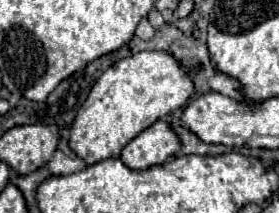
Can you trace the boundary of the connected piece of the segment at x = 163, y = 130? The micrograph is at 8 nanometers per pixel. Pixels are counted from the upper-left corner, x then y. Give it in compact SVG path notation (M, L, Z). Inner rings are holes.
M159 120L135 136L121 152L121 160L133 170L145 170L155 164L163 164L175 152L179 152L181 140L175 130Z

